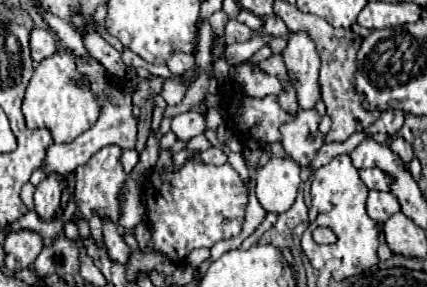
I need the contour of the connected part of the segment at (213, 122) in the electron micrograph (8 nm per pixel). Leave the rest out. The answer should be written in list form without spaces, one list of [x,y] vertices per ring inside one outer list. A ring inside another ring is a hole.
[[[208,108],[204,120],[206,120],[206,130],[216,130],[224,122],[224,114],[218,108]]]

